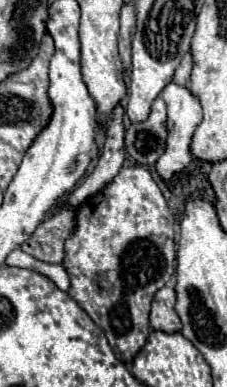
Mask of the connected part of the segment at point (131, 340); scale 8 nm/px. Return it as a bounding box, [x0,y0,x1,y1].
[63,166,175,364]

